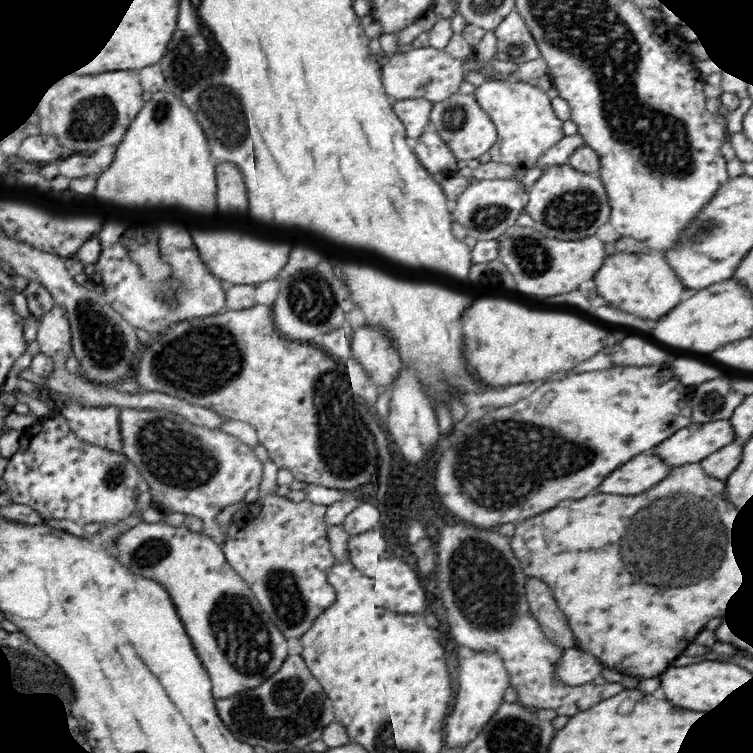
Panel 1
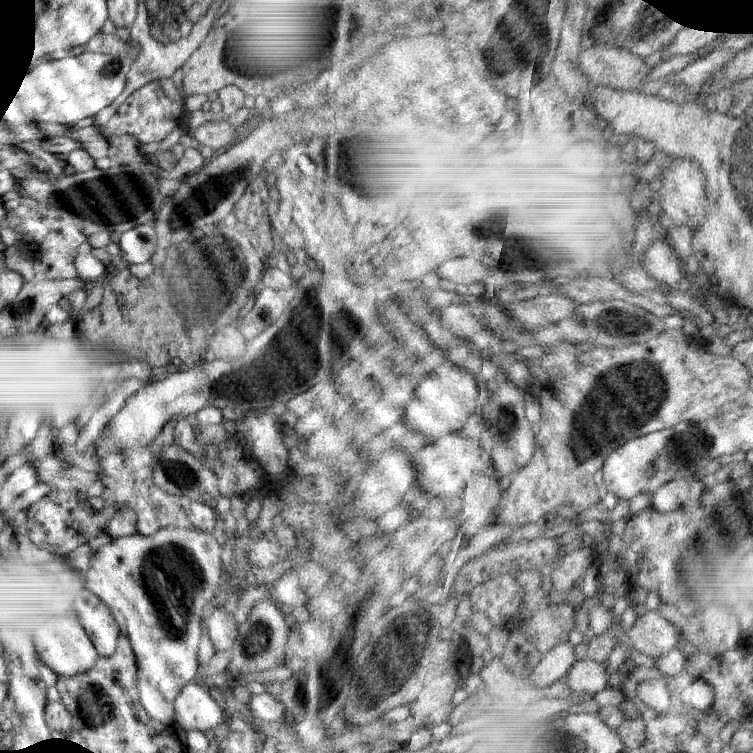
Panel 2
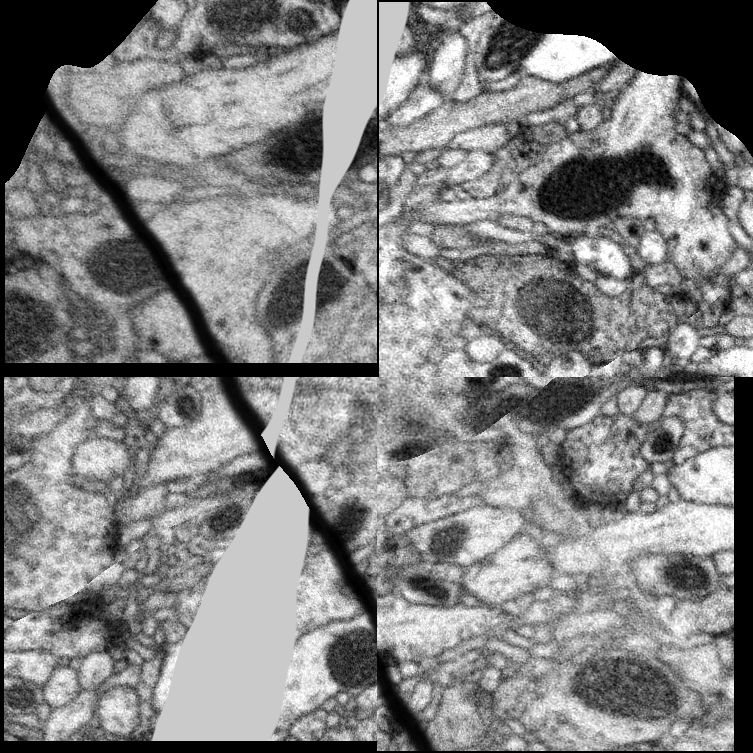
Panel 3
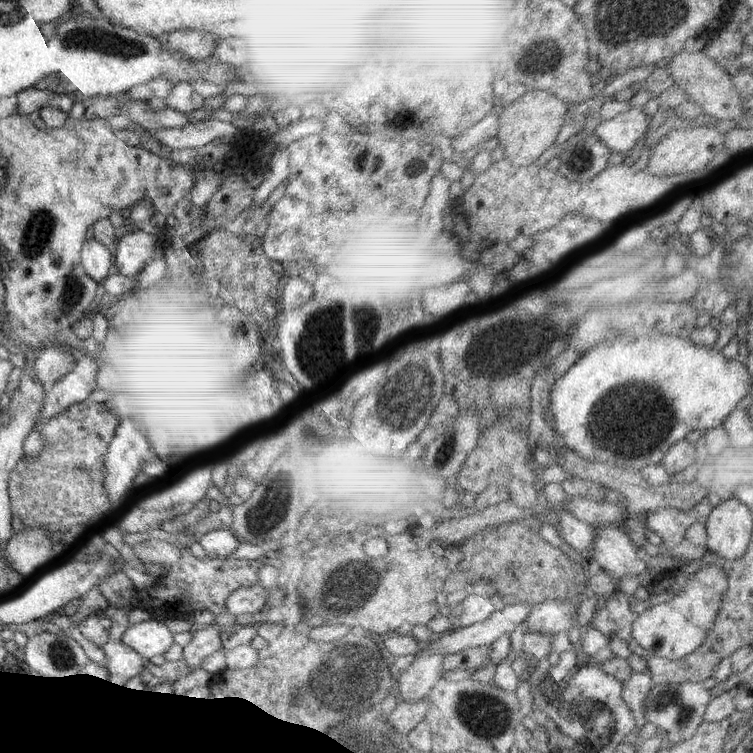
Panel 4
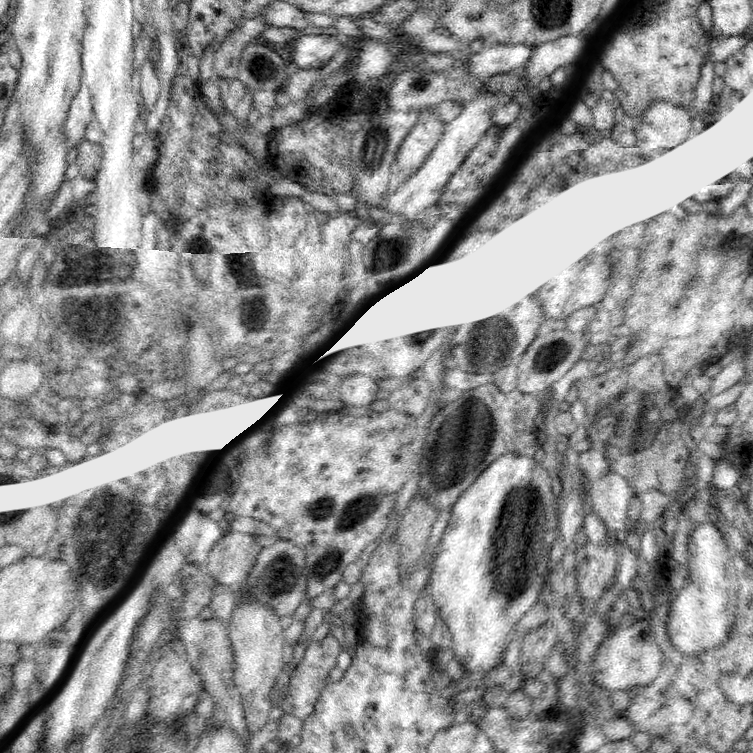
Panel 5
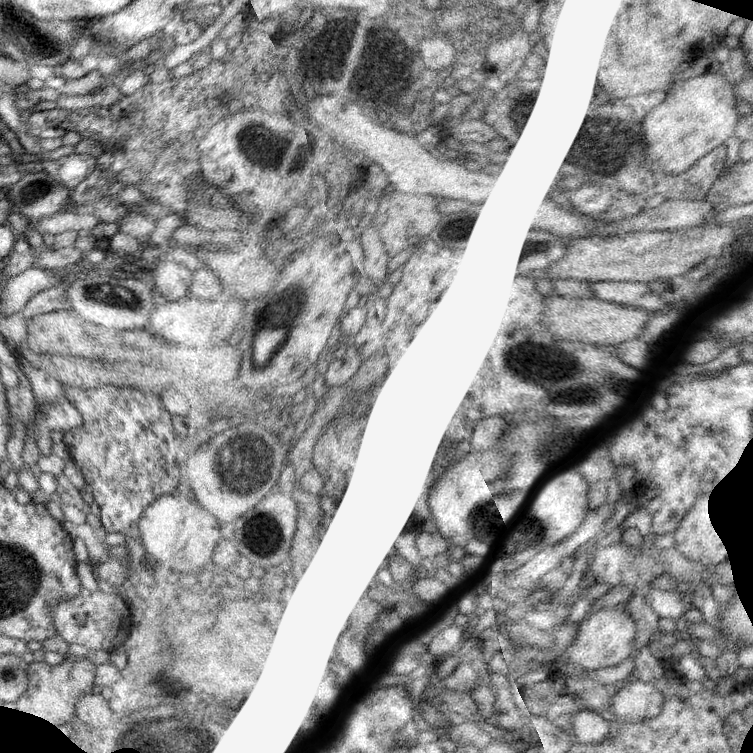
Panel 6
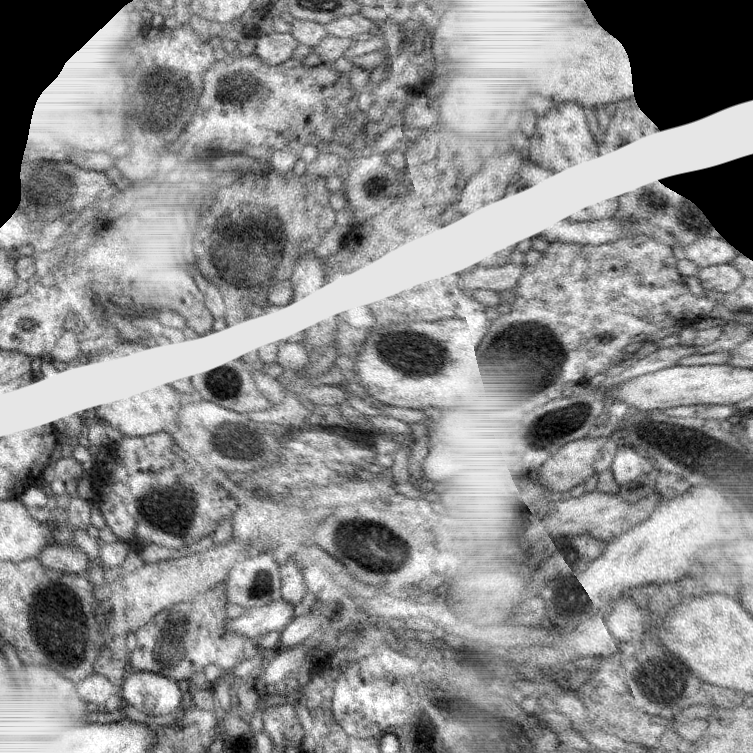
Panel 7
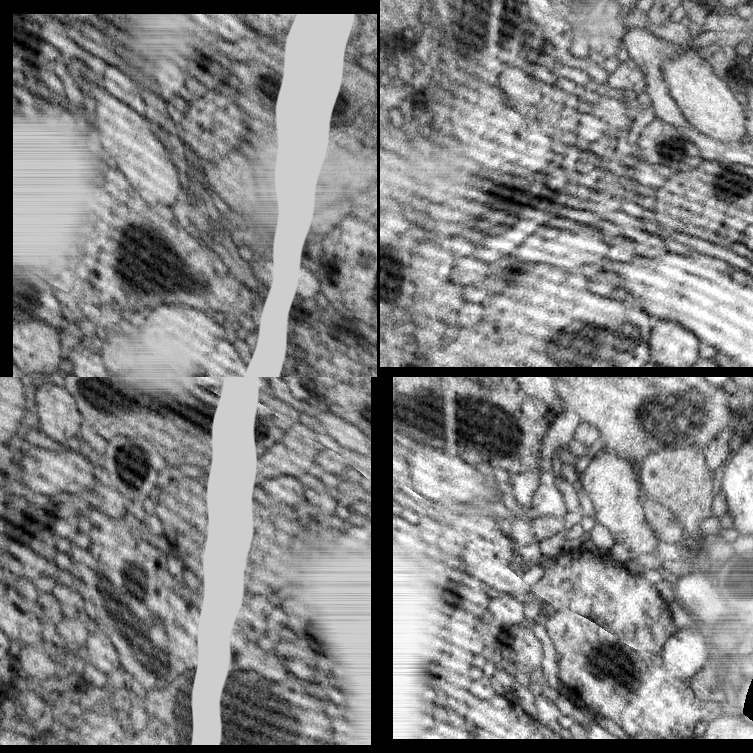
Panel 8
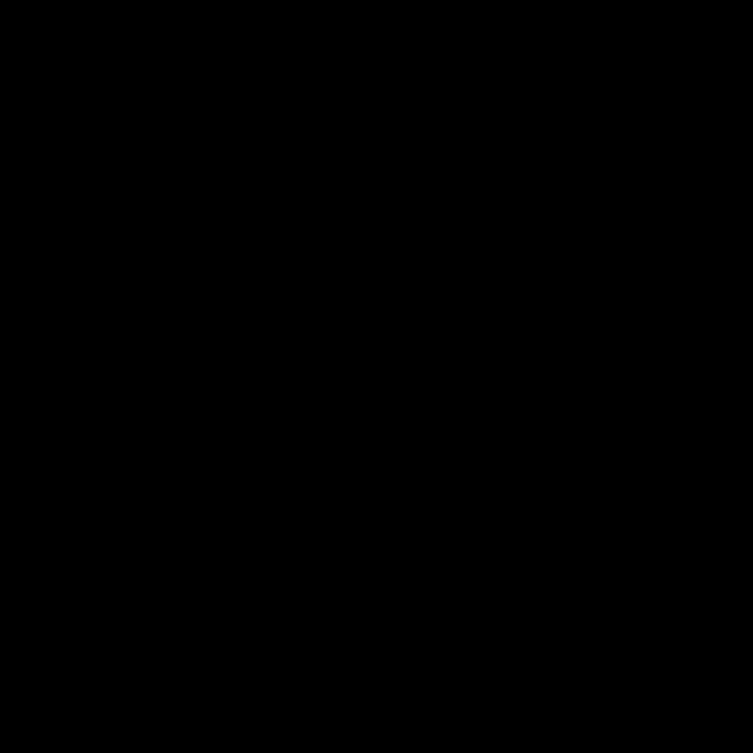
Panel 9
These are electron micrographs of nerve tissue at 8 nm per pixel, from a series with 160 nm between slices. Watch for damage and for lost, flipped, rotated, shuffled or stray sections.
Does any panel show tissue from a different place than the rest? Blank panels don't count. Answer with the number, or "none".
1

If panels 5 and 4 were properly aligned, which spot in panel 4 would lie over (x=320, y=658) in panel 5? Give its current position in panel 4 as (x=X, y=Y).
(x=733, y=194)

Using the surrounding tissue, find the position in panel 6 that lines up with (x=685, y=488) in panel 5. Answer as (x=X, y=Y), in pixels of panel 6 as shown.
(x=424, y=673)

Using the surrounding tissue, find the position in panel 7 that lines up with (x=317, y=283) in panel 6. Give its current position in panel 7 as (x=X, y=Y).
(x=411, y=550)

